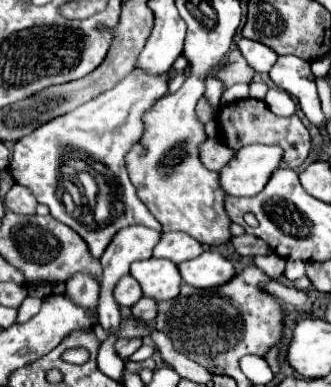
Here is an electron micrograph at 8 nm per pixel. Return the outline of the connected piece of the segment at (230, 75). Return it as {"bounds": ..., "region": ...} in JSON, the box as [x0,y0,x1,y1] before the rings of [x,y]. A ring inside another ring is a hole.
{"bounds":[216,50,254,88],"region":[[[232,50],[230,56],[228,56],[228,64],[222,66],[216,74],[218,80],[224,82],[226,88],[230,88],[232,84],[238,84],[238,82],[244,82],[244,84],[250,84],[254,80],[254,70],[250,68],[250,64],[244,60],[244,56],[240,54],[240,50]]]}

